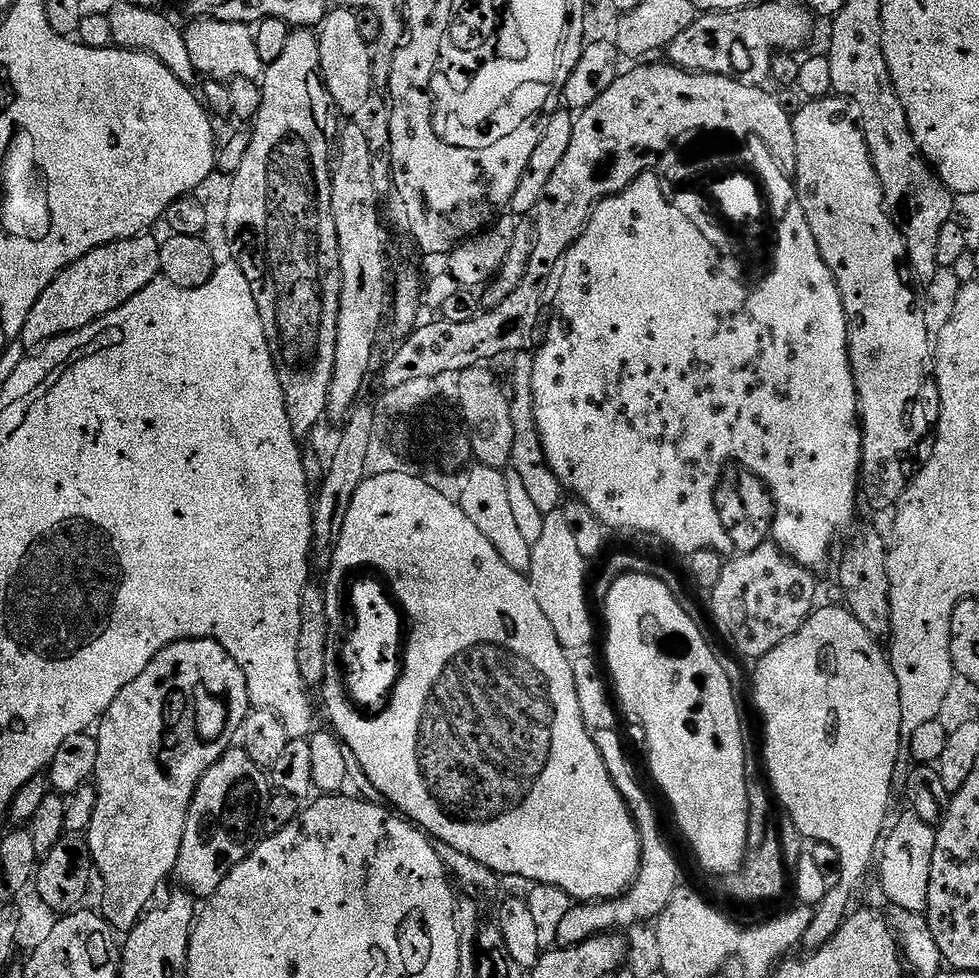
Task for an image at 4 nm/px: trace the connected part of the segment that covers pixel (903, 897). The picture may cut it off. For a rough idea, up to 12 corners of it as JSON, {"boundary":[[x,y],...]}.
{"boundary":[[898,817],[878,852],[889,905],[928,906],[936,828]]}

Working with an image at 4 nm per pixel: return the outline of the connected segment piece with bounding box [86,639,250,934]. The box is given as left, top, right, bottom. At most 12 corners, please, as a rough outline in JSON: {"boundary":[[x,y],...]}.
{"boundary":[[177,640],[99,721],[86,839],[132,931],[192,795],[237,739],[246,674]]}

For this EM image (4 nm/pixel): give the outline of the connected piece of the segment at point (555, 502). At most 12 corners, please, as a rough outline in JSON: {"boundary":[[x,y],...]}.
{"boundary":[[531,351],[517,352],[510,384],[510,467],[543,513],[562,485],[544,458],[534,414]]}

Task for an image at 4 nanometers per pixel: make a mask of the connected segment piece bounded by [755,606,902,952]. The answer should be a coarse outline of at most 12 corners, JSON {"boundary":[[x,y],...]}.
{"boundary":[[817,607],[755,665],[771,791],[837,882],[841,928],[902,739],[889,653]]}

